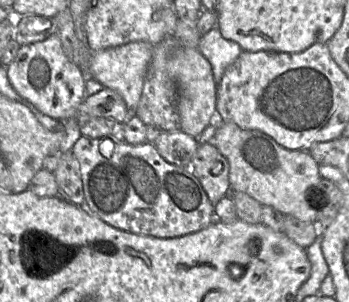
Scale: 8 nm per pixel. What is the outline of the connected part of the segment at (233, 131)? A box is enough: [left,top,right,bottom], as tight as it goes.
[212,123,321,223]

